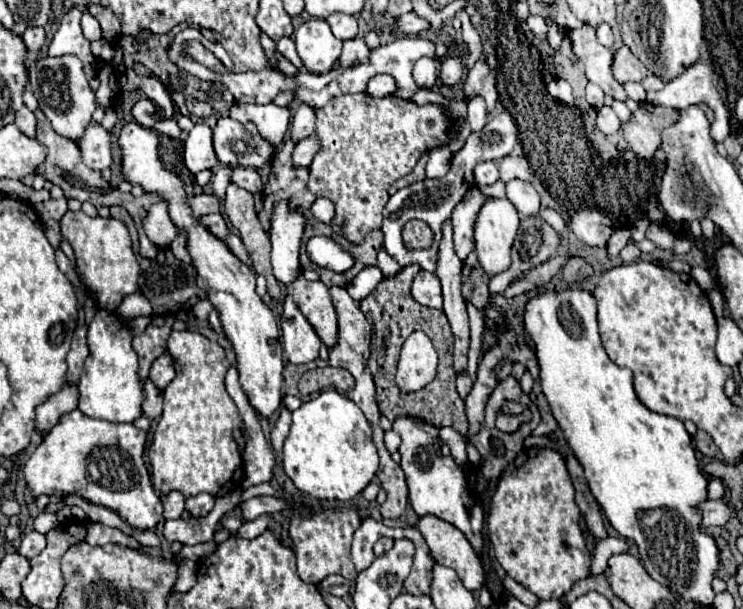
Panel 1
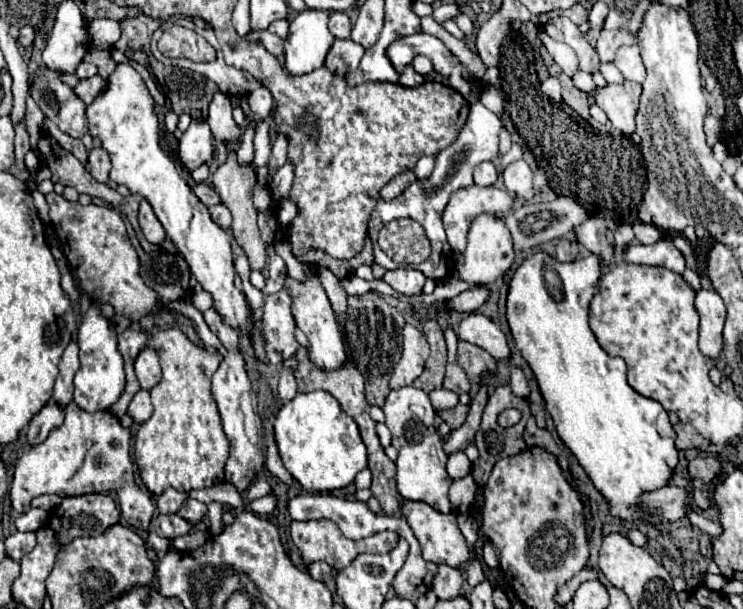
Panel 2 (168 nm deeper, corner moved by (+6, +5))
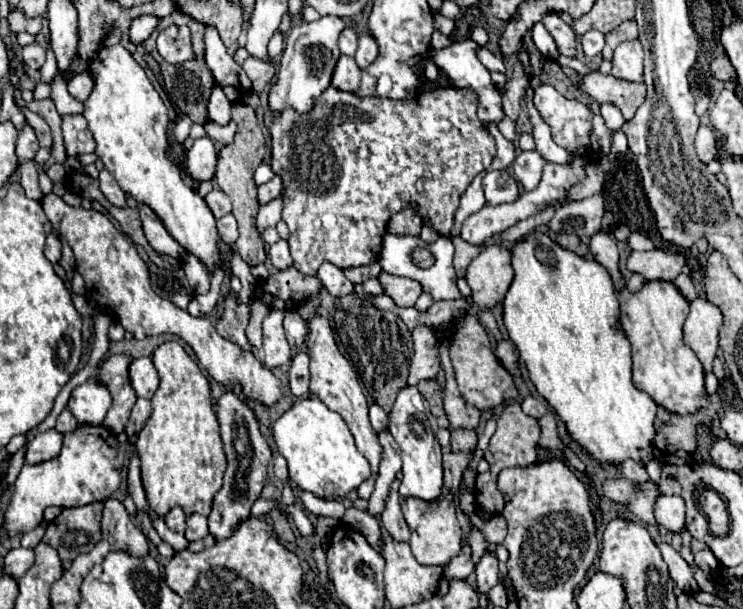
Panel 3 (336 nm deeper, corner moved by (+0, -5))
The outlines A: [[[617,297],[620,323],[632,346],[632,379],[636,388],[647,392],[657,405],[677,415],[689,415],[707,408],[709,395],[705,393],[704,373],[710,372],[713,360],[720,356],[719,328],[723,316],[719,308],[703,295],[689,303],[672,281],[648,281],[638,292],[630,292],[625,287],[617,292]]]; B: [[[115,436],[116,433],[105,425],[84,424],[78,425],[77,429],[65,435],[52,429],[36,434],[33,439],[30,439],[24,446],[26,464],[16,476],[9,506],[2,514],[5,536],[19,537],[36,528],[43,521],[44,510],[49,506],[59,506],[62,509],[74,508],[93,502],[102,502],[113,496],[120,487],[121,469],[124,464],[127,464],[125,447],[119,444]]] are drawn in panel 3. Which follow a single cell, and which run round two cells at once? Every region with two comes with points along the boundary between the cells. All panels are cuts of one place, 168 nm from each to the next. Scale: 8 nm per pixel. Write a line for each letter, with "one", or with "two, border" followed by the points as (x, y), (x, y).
A: two, border (690, 303), (682, 326), (683, 341), (695, 354), (704, 372)
B: two, border (63, 435), (61, 449), (56, 456), (39, 463), (26, 463)

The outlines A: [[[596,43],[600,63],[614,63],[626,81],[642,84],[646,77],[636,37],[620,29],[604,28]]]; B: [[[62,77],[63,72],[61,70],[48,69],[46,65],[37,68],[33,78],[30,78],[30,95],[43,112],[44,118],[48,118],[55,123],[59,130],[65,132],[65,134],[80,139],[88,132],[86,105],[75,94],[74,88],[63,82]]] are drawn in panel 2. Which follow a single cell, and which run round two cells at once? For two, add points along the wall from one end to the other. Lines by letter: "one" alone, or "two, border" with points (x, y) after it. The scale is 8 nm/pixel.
A: two, border (636, 44), (624, 44), (621, 46), (616, 51), (614, 62)
B: one

